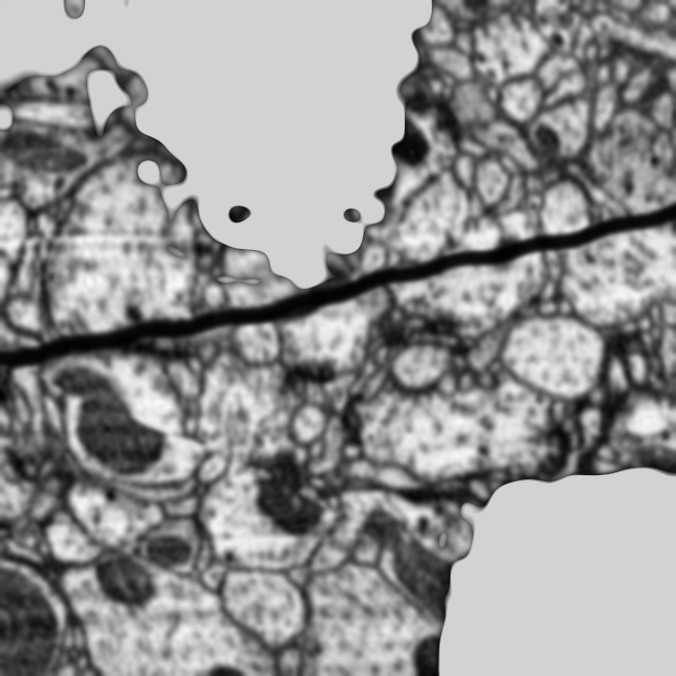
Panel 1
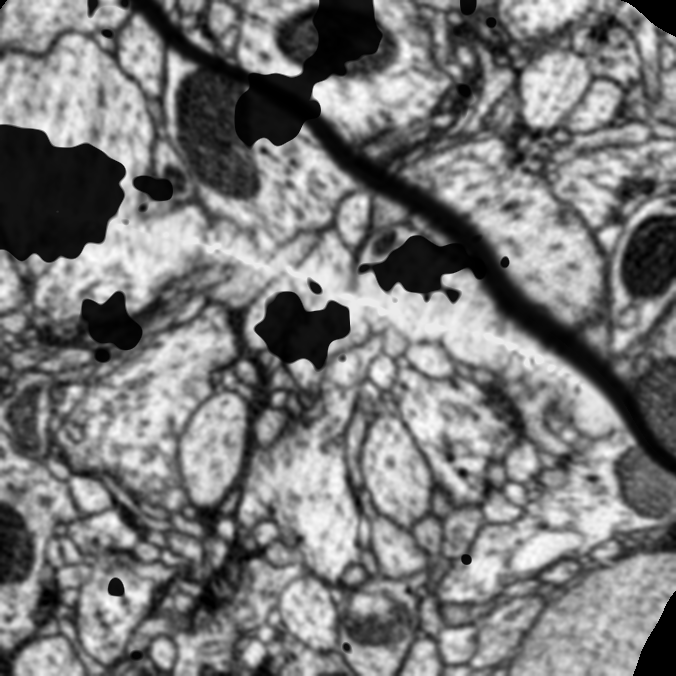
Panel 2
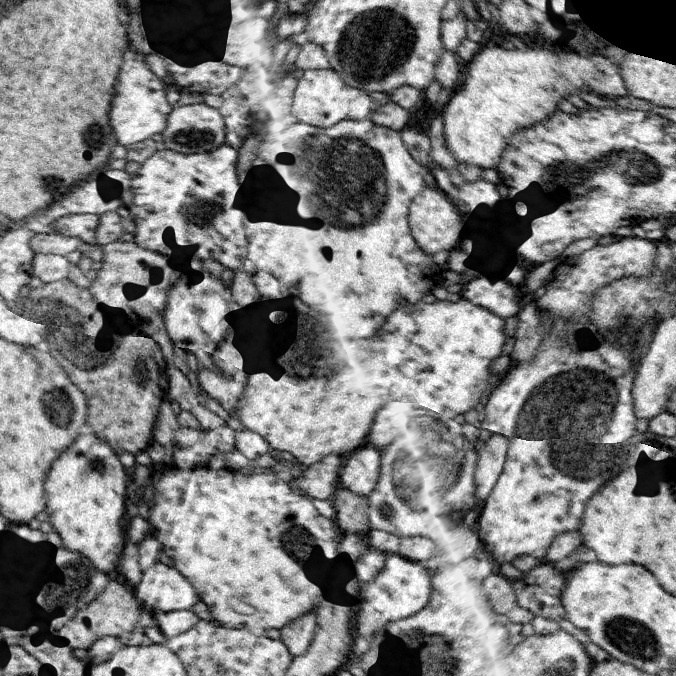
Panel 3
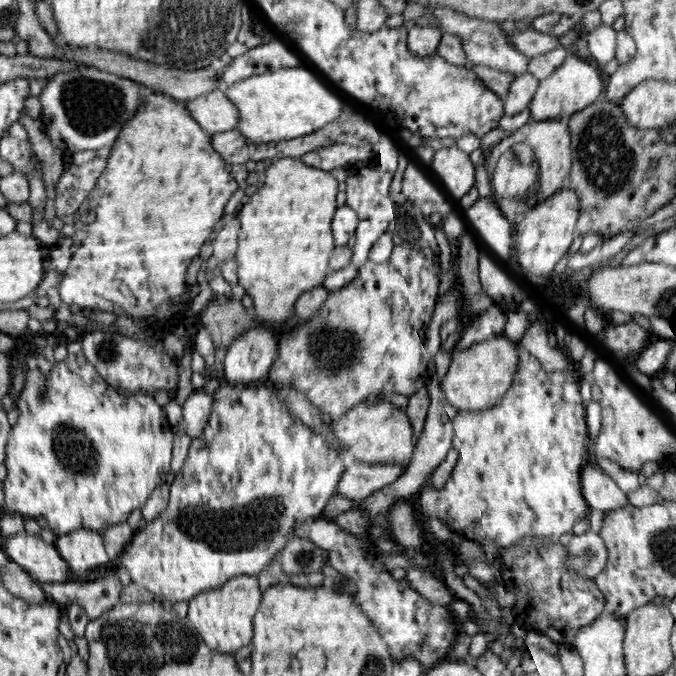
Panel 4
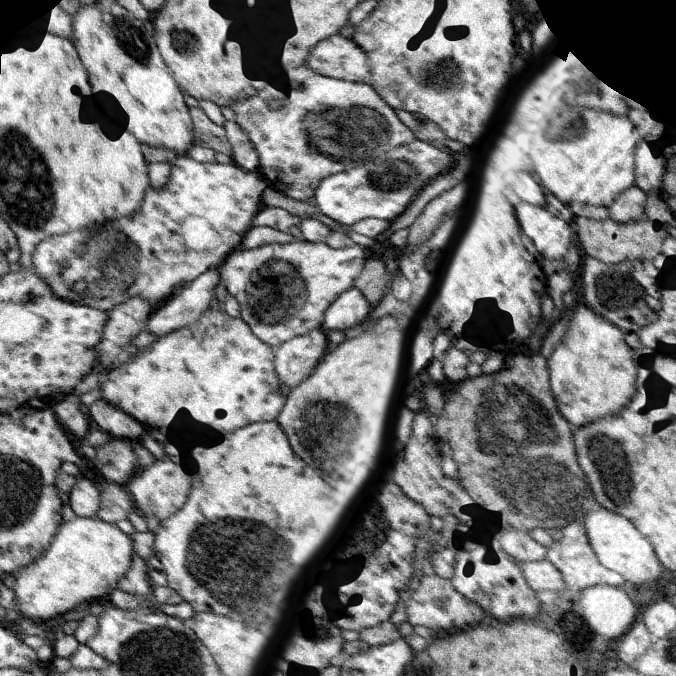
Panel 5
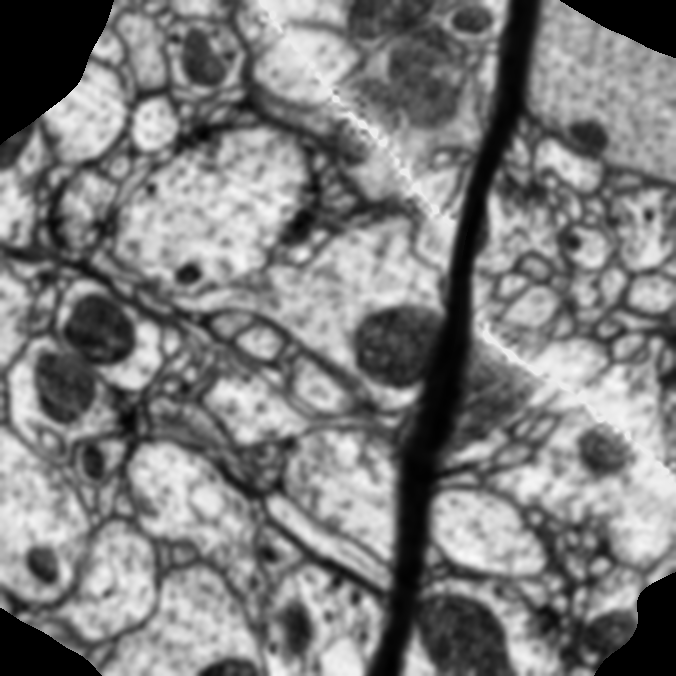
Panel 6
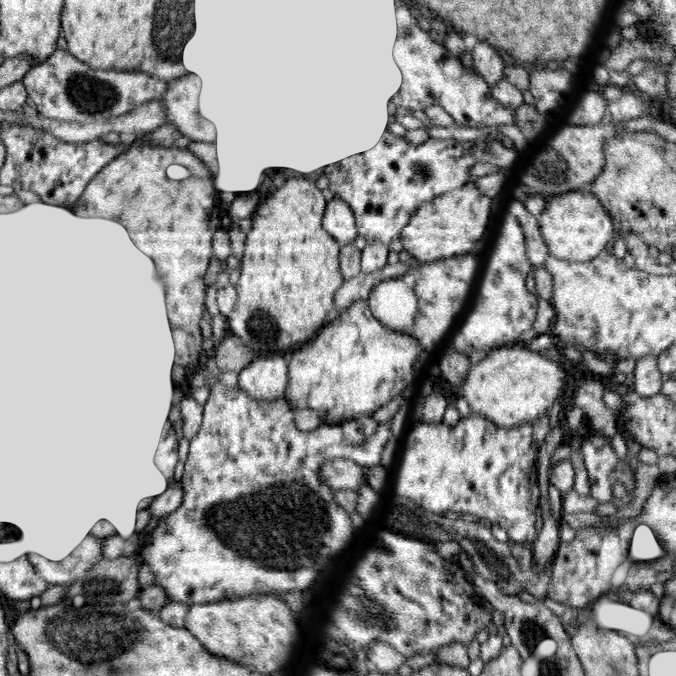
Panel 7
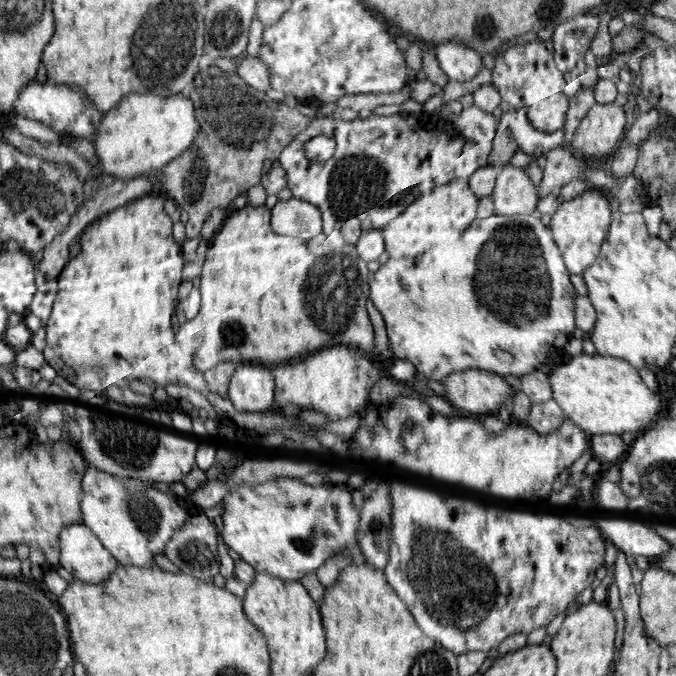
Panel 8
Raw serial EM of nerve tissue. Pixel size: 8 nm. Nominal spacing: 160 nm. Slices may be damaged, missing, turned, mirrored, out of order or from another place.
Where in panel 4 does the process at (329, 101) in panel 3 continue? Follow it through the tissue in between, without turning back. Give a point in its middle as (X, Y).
(544, 237)

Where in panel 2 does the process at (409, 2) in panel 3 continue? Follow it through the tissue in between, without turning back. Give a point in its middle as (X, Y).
(218, 619)

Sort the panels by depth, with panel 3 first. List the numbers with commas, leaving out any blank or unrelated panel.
3, 5, 6, 8, 1, 7, 2, 4

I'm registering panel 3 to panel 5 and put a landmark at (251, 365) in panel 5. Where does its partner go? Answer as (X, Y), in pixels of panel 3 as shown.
(393, 380)

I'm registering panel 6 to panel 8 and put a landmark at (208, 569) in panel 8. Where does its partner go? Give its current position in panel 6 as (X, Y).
(83, 473)

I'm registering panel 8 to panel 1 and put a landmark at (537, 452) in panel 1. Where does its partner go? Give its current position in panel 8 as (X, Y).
(570, 488)

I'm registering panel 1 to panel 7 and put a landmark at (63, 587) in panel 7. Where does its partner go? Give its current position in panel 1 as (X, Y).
(111, 545)

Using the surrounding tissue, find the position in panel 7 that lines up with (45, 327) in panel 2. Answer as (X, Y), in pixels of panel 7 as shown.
(448, 613)

